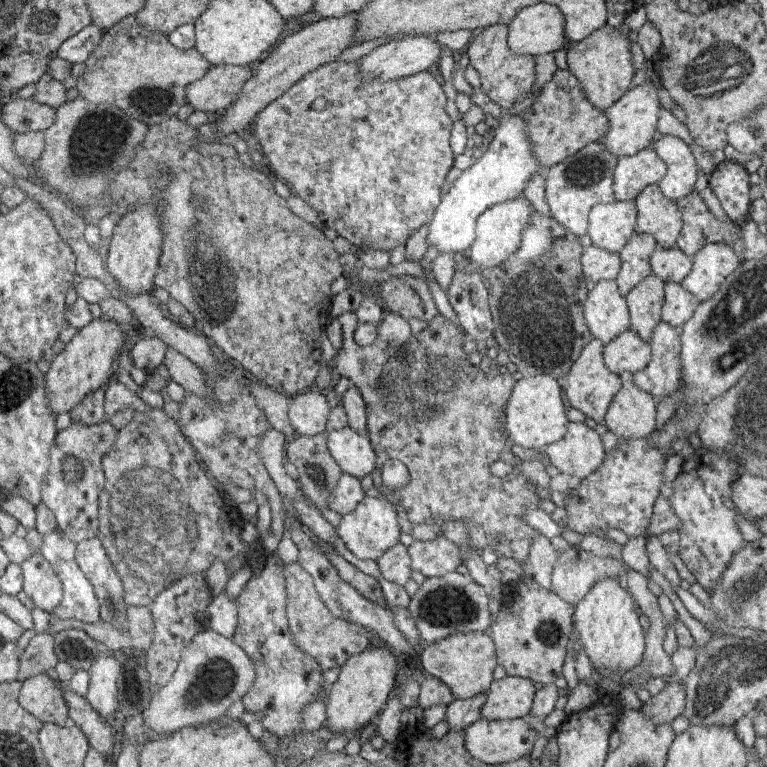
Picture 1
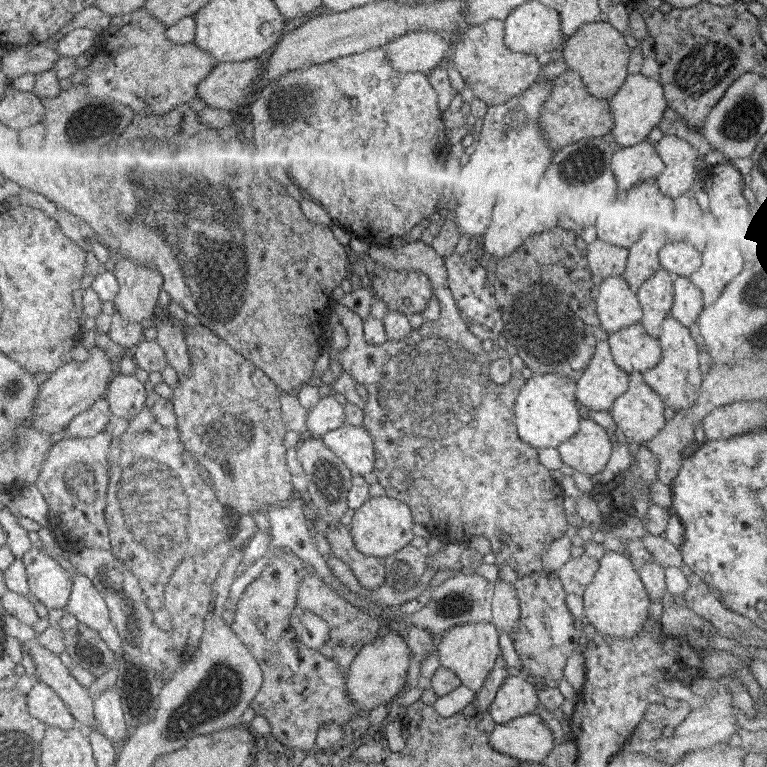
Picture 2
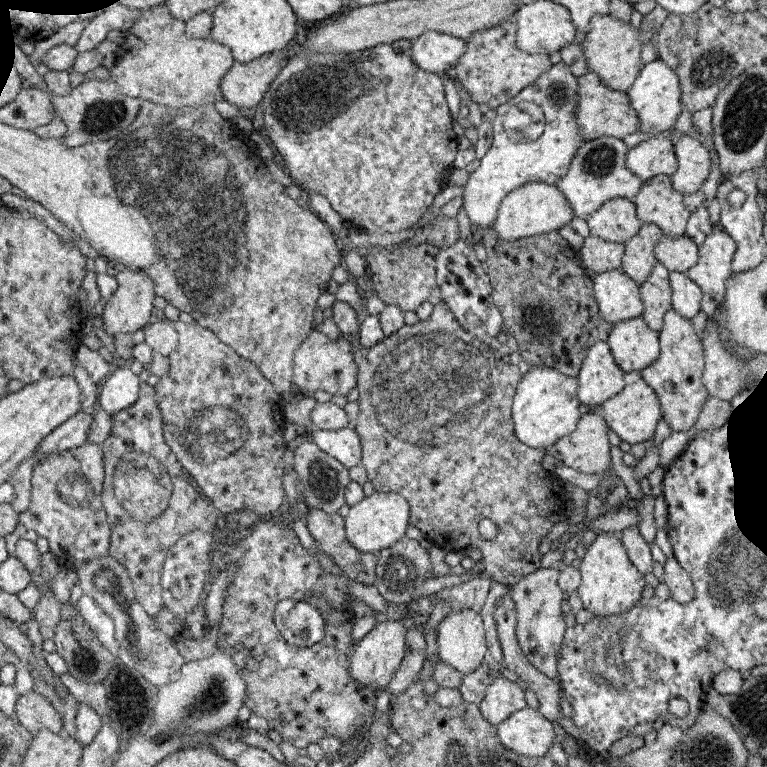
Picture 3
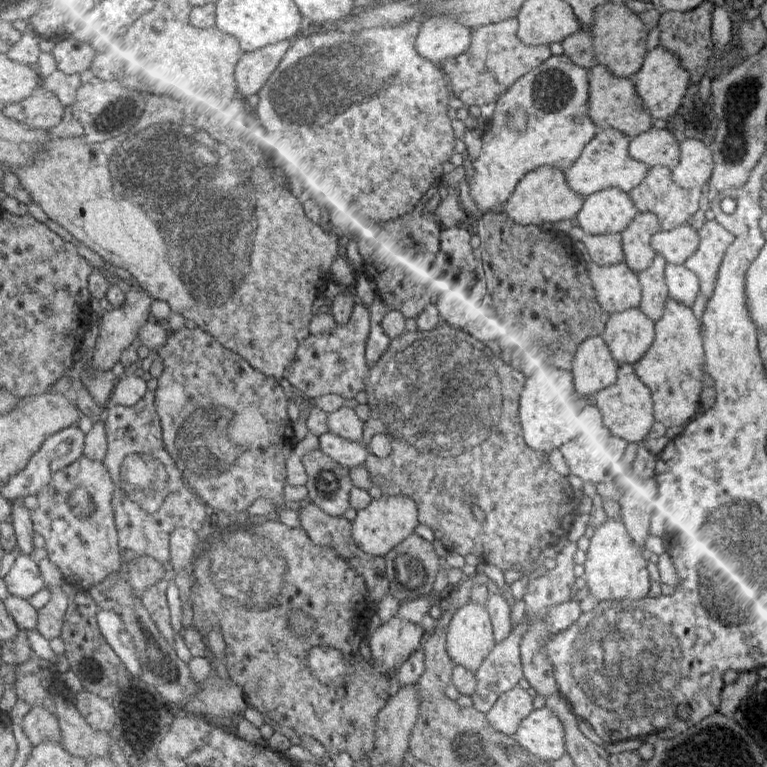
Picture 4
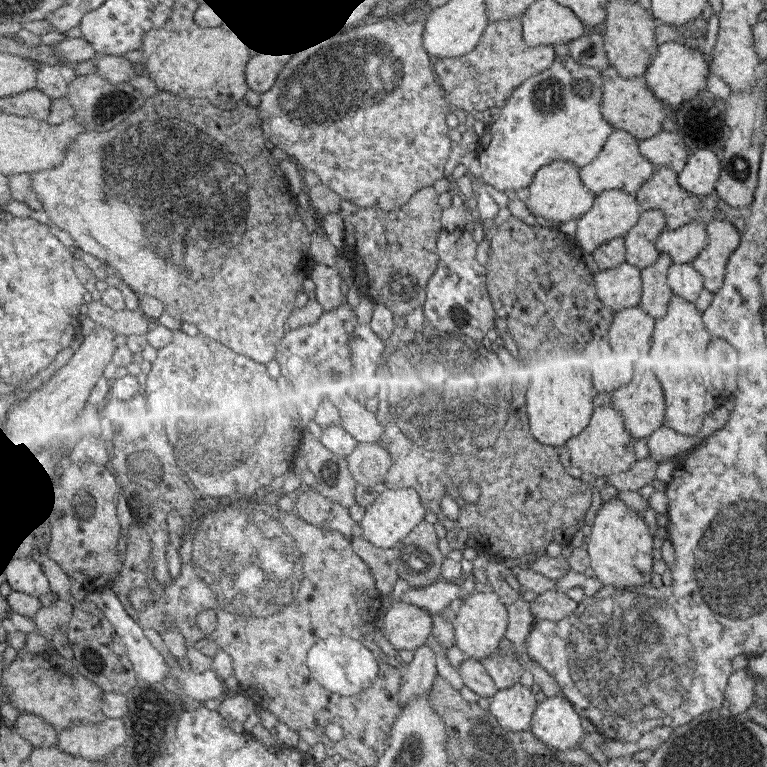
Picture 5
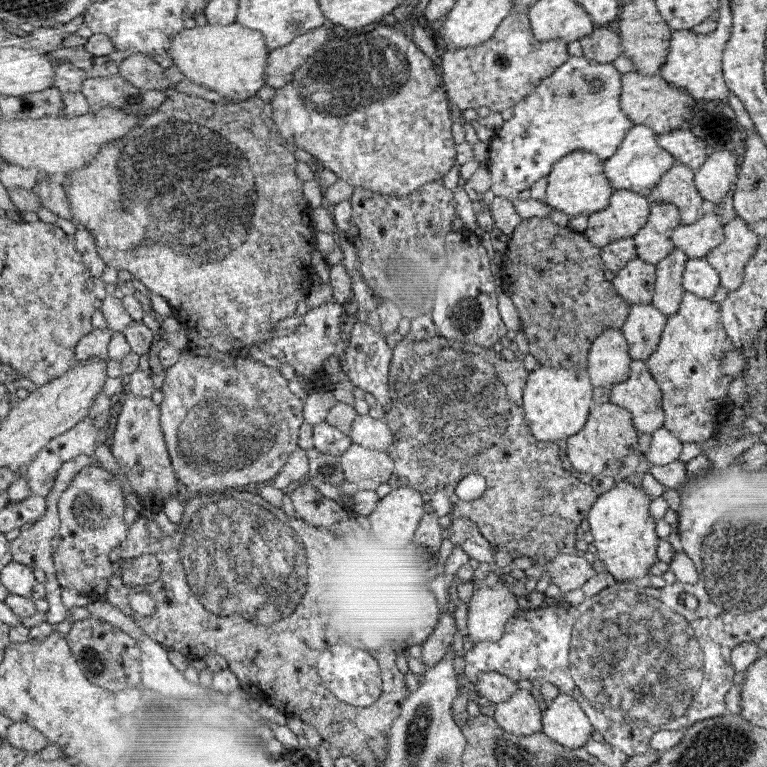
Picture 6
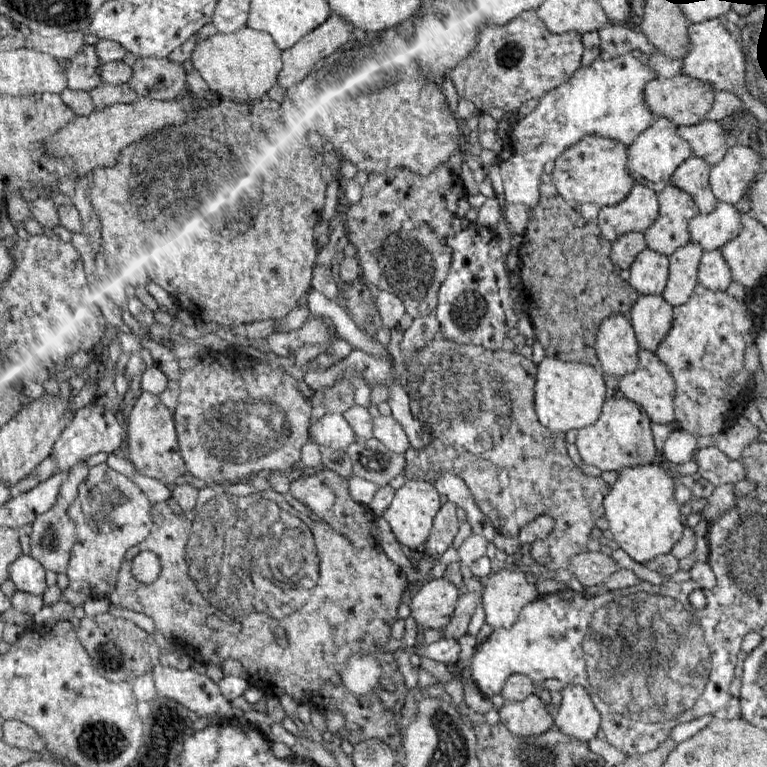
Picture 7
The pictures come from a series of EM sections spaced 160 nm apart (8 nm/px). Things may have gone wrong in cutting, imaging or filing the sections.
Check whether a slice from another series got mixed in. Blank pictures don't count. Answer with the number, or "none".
none

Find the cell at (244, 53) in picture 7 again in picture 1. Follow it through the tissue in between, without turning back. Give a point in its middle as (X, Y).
(133, 68)

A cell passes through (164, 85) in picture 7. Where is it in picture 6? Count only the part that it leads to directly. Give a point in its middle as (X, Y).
(141, 71)

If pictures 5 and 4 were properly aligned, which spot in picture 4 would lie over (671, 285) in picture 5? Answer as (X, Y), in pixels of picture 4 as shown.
(672, 279)

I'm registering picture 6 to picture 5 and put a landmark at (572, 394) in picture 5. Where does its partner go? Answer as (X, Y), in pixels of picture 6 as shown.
(566, 395)

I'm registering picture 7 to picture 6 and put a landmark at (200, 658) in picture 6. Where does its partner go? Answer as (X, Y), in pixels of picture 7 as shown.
(205, 654)

